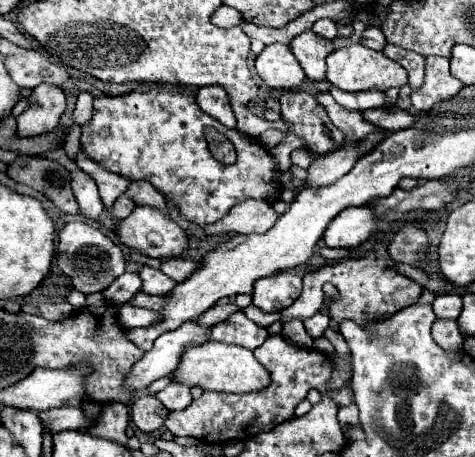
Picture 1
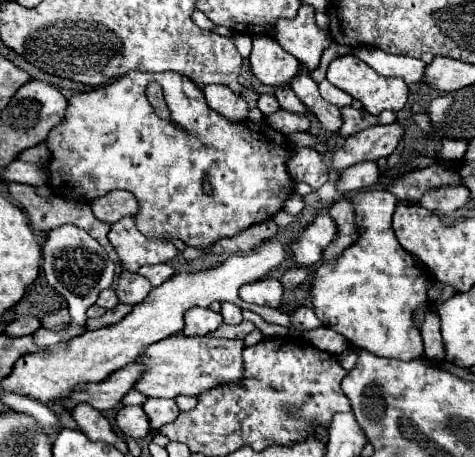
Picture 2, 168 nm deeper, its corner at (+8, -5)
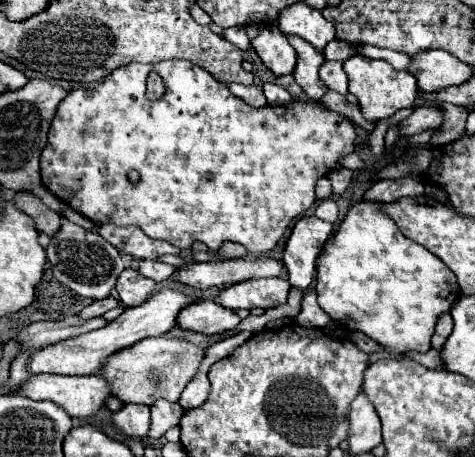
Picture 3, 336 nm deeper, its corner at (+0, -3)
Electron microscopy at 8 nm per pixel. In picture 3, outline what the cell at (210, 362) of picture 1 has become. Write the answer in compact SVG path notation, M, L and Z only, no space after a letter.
M172 336L146 338L108 356L104 360L104 366L100 368L100 376L108 382L112 396L116 396L122 404L136 402L152 406L160 398L168 402L178 402L182 390L194 378L202 358L204 350L192 342Z

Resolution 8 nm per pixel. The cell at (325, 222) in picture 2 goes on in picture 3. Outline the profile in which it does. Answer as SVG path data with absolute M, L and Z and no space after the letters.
M302 216L292 230L286 248L284 264L290 274L290 284L296 288L308 288L314 278L316 258L320 256L324 242L334 232L334 226L316 216Z

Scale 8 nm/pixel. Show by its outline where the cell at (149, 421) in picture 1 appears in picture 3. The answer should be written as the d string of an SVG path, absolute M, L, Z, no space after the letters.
M126 404L112 414L112 422L126 436L144 438L150 428L150 408L144 404Z

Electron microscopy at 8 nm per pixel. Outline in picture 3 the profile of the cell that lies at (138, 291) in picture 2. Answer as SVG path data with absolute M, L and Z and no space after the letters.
M126 268L116 280L116 292L124 306L140 306L148 300L154 288L156 284L152 280L140 276L140 272L132 268Z

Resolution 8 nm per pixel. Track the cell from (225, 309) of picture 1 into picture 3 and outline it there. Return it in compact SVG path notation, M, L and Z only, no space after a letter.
M198 300L184 308L176 318L178 328L200 334L220 334L240 324L240 316L214 300Z

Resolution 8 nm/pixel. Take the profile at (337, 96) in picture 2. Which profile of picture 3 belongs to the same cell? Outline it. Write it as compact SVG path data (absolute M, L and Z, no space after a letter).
M326 60L320 66L320 80L330 88L340 92L342 96L348 94L348 80L346 80L346 72L342 68L342 62L330 62Z

